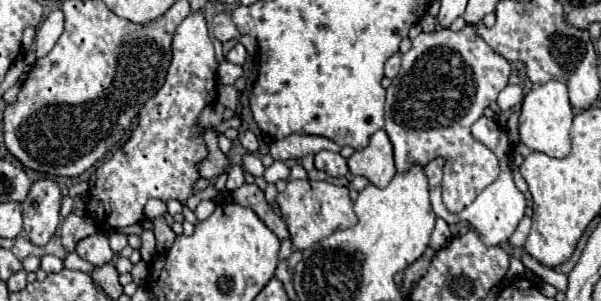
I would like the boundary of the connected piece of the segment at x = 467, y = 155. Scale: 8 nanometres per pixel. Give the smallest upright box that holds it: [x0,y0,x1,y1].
[385,24,511,212]

